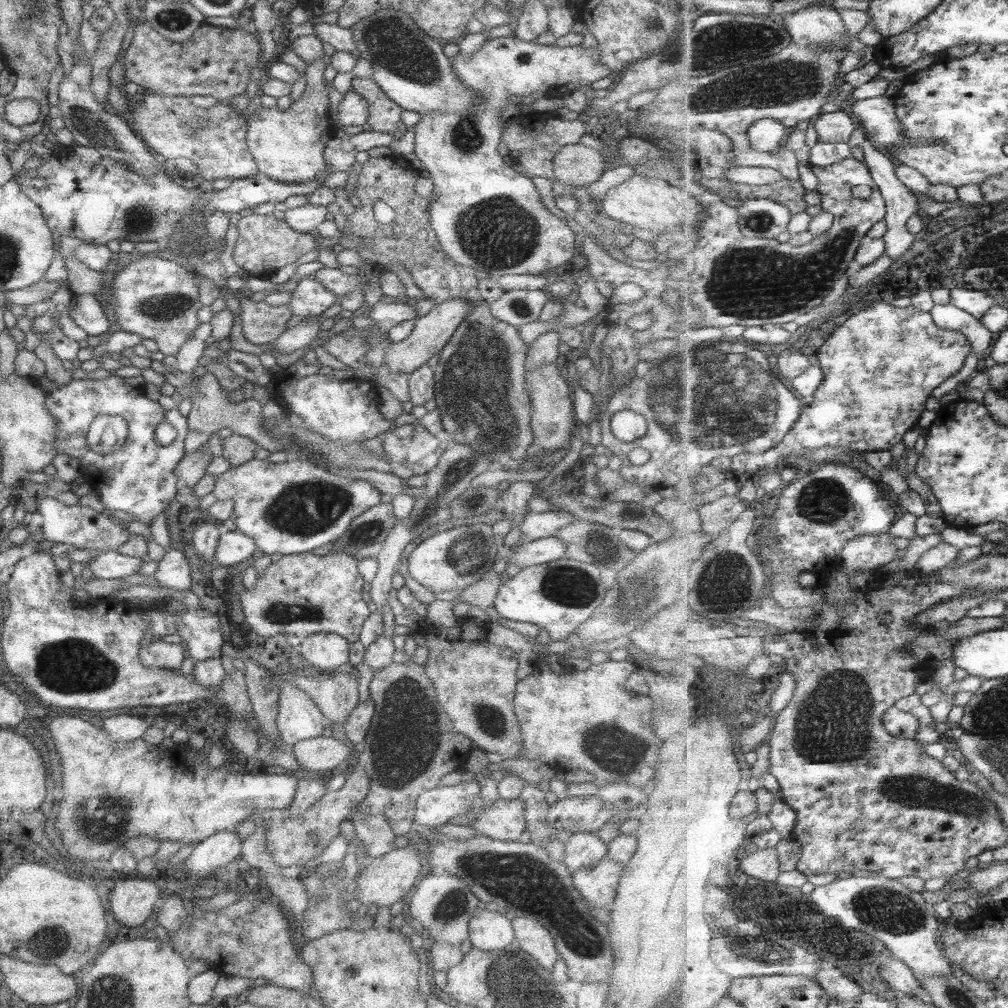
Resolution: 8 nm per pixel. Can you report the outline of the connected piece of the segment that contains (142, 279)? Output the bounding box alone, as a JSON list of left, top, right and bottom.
[100,254,202,356]

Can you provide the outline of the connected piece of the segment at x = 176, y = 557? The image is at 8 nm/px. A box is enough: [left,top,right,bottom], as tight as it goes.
[152,549,191,591]

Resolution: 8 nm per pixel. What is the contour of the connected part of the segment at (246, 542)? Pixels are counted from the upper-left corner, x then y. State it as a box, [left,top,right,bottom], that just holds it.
[214,530,255,570]

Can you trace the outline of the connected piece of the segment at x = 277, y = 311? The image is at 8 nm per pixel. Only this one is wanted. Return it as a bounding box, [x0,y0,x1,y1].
[239,297,291,346]

